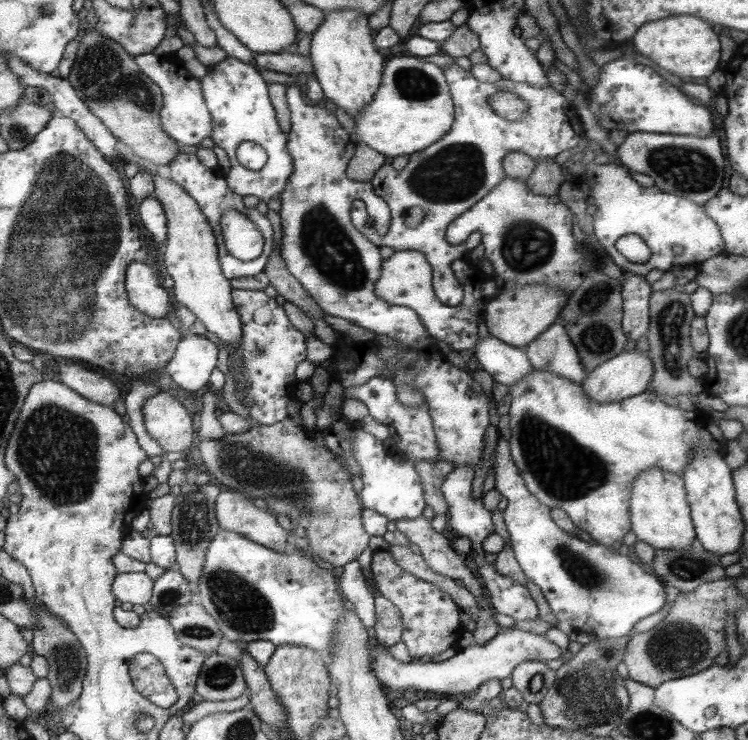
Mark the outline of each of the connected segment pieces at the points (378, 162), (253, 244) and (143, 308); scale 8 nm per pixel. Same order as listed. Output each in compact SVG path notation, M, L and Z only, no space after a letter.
M357 144L357 156L349 164L349 180L373 182L377 172L385 166L387 156L371 150L367 144Z
M227 210L219 222L227 250L243 260L243 262L253 262L259 256L265 254L265 246L267 240L265 236L259 232L257 224L253 220L249 220L247 212L239 212L239 210Z
M133 262L127 270L127 292L131 306L139 314L147 314L151 318L167 318L171 314L169 292L161 284L153 266Z

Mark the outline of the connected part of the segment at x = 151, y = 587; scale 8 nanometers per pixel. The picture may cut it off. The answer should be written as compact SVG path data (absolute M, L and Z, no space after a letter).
M129 572L129 574L119 574L119 578L113 584L115 596L121 602L129 604L151 604L155 596L155 584L145 572Z

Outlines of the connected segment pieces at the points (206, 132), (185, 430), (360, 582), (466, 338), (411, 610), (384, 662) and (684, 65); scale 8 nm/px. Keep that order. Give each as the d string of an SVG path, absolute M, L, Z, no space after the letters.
M143 54L137 56L137 64L149 78L159 84L165 92L165 108L161 110L161 124L165 132L179 142L179 146L189 146L193 150L201 148L201 142L205 138L213 138L213 112L209 110L203 82L189 72L187 66L183 66L181 60L177 60L175 54L169 56L157 56L157 54Z
M161 392L145 404L145 418L151 438L157 440L163 450L187 456L195 436L193 416L187 410L187 402L177 400L169 392Z
M359 560L349 562L341 576L341 588L345 598L355 606L357 616L365 622L367 628L377 626L377 598L367 588L365 568Z
M401 250L401 252L395 252L391 258L387 258L383 264L385 264L383 276L377 282L377 290L375 290L377 298L385 300L391 306L411 308L421 318L425 330L429 332L429 338L433 338L435 342L449 344L453 348L453 352L459 354L461 350L475 350L479 306L481 306L481 310L485 310L485 304L487 304L487 302L477 300L477 296L481 296L481 290L479 290L481 284L489 280L489 278L485 278L485 274L479 268L471 266L467 260L455 260L451 264L451 270L453 270L455 278L465 288L465 302L459 304L459 306L445 306L433 294L433 268L427 262L423 252Z
M377 550L373 560L373 574L375 574L377 588L383 592L383 596L401 608L401 622L403 622L401 642L405 644L409 658L421 660L423 656L429 658L441 656L443 650L455 646L455 642L461 636L459 608L453 604L453 598L449 594L401 570L401 566L395 560L397 558L391 556L389 550Z
M511 630L507 634L497 634L495 638L491 638L491 642L483 644L483 646L467 646L465 650L457 652L453 658L445 660L445 662L409 662L409 664L401 664L399 660L393 658L393 654L389 652L389 648L375 644L373 646L373 662L375 662L375 674L377 678L383 682L383 686L395 690L407 690L407 688L415 688L415 692L419 696L425 696L429 692L447 692L449 698L453 698L453 694L467 694L467 692L477 692L481 688L481 684L485 684L487 680L505 680L511 678L511 672L525 664L525 662L545 662L545 660L557 660L561 654L561 650L553 644L549 644L543 636L533 636L529 632L521 632L521 630Z
M671 16L671 18L665 18L665 20L643 24L629 42L635 46L635 50L639 54L643 54L645 58L653 60L659 68L667 70L667 76L709 78L713 74L713 70L717 68L717 62L719 62L719 40L717 40L715 32L711 30L709 24L705 24L703 20L699 20L695 16Z

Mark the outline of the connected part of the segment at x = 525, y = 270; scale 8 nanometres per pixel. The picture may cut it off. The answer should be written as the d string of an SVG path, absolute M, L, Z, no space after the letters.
M503 176L501 184L497 184L485 200L457 216L457 220L445 228L449 246L463 244L473 232L481 234L485 260L493 266L491 280L495 282L497 292L509 292L529 282L539 282L561 286L565 294L573 294L585 280L587 262L581 260L583 254L579 254L573 244L571 212L557 196L531 194L523 180Z

